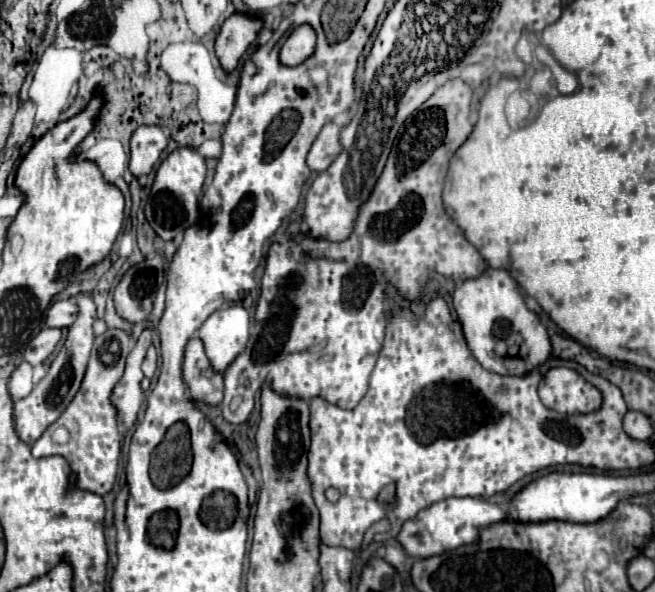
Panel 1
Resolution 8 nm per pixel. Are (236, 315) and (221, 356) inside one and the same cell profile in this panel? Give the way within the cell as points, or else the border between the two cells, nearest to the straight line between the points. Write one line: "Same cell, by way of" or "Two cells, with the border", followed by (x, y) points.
Same cell, by way of (230, 336)

